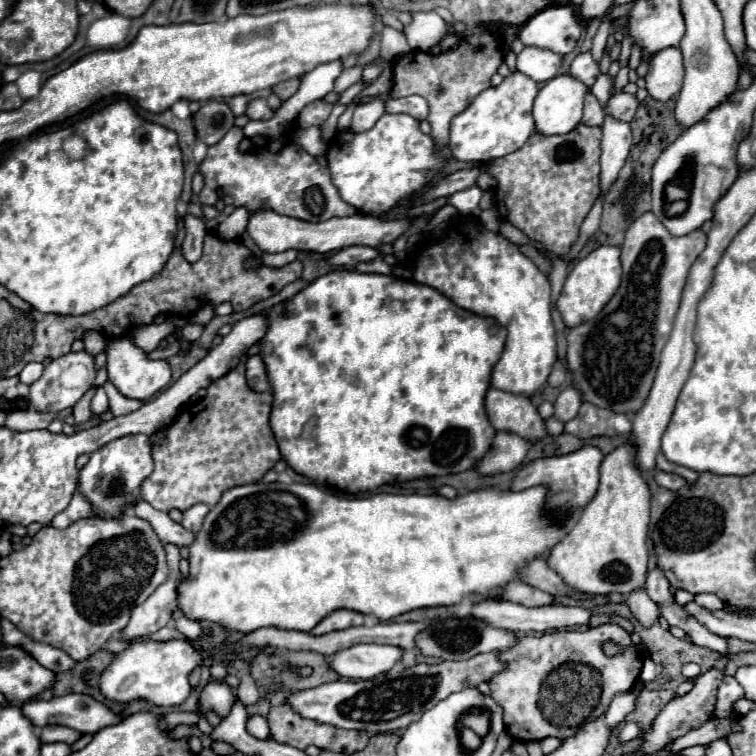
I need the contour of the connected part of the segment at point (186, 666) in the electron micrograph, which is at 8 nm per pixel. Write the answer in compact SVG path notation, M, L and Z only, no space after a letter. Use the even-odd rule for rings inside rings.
M171 640L171 642L133 642L125 652L117 654L111 666L101 676L101 692L109 700L129 702L133 698L143 698L155 706L177 706L189 692L189 672L203 662L203 654L195 650L189 642Z

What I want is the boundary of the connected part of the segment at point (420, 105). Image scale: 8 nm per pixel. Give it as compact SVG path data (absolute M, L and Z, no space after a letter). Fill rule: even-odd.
M405 96L405 98L391 98L387 100L387 112L395 114L409 114L417 120L425 120L429 106L423 96Z

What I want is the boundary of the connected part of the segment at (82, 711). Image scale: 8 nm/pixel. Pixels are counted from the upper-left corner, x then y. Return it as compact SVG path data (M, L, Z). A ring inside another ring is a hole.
M65 694L61 698L53 696L51 700L31 700L27 704L21 706L21 712L23 716L27 716L31 720L31 724L35 728L43 728L47 724L61 724L61 726L69 726L81 734L95 734L99 732L101 728L105 726L113 726L113 724L119 724L123 718L119 714L115 714L109 706L97 702L95 698L87 696L87 694Z

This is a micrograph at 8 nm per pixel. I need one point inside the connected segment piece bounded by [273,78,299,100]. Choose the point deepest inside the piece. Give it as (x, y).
(288, 88)

